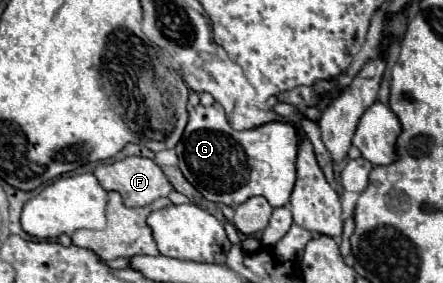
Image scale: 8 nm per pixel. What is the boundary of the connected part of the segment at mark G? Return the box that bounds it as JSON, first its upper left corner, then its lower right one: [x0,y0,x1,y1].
[176,103,300,207]

